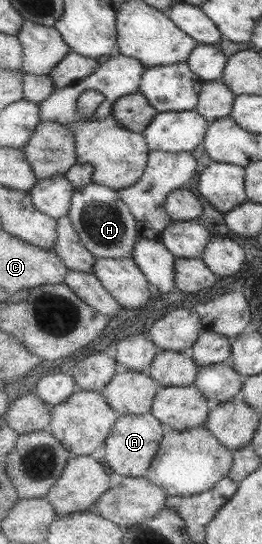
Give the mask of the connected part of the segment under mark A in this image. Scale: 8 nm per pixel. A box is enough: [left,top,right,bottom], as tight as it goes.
[105,414,166,477]

